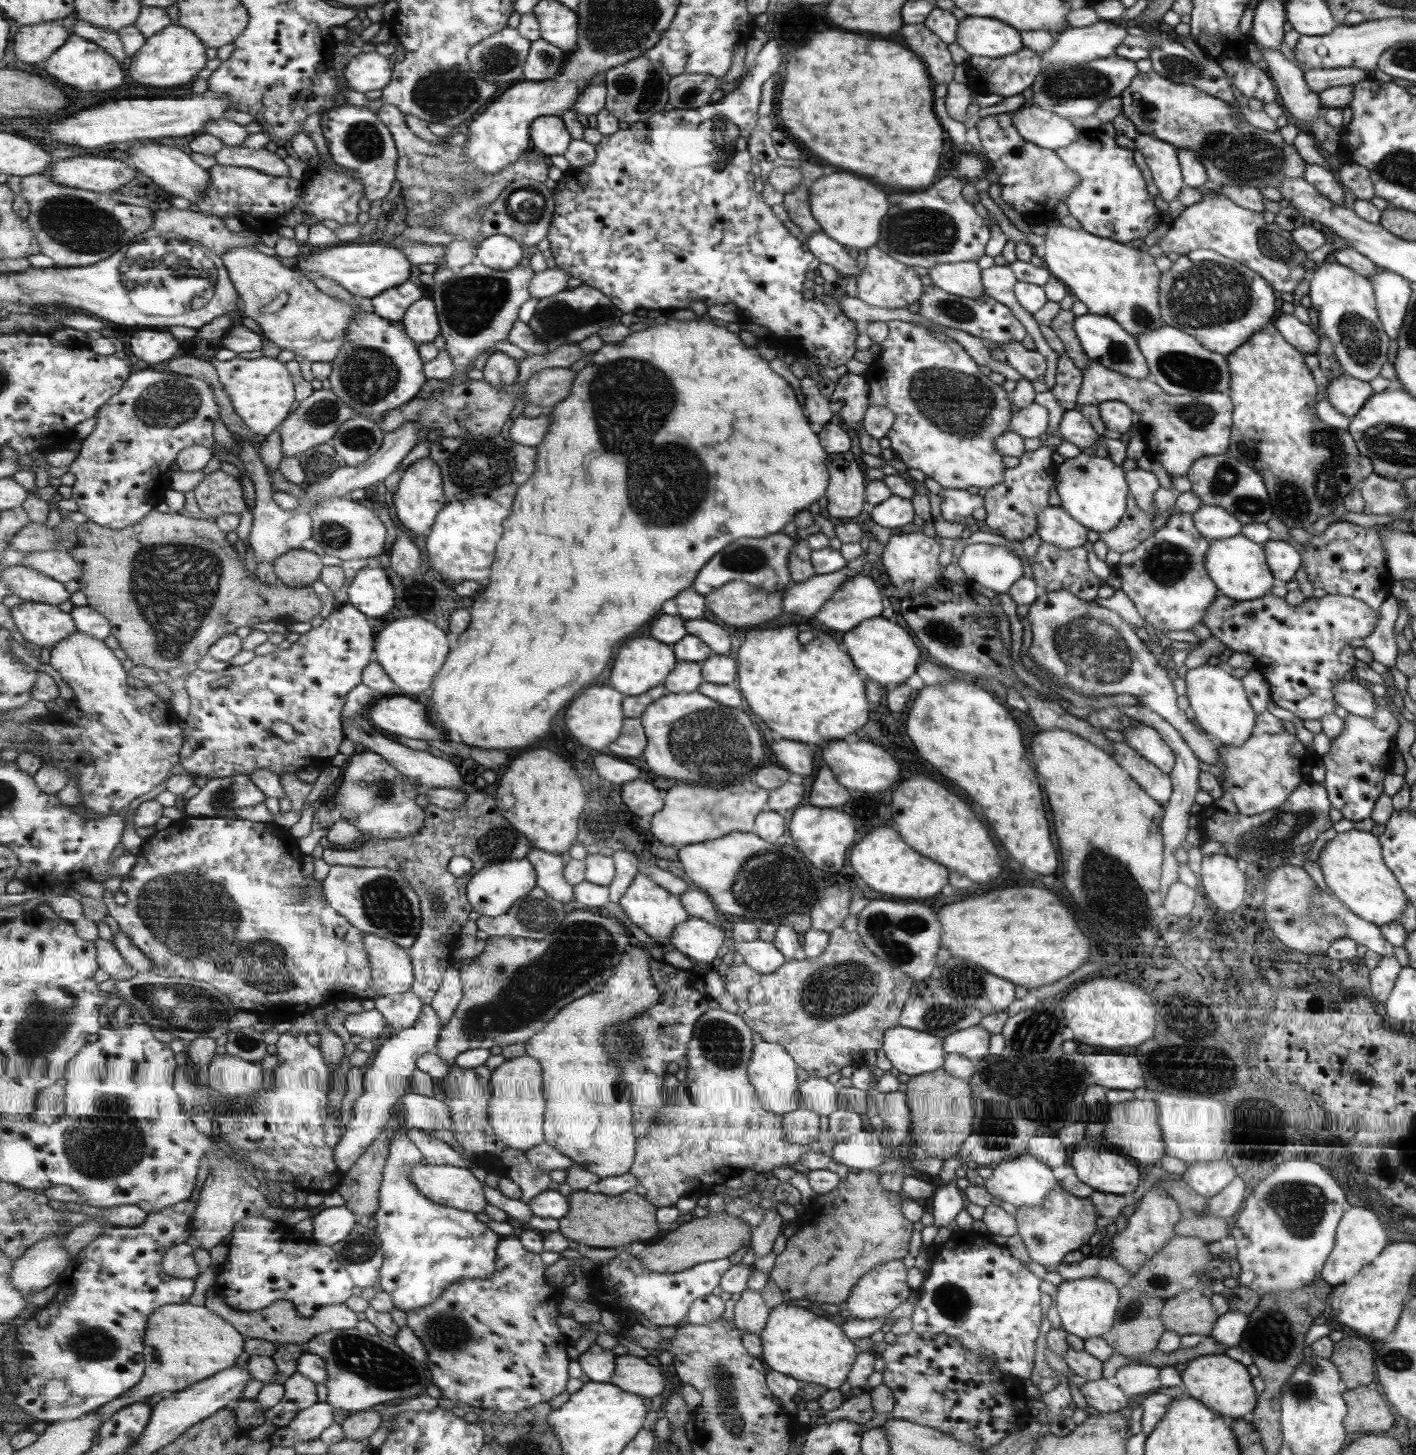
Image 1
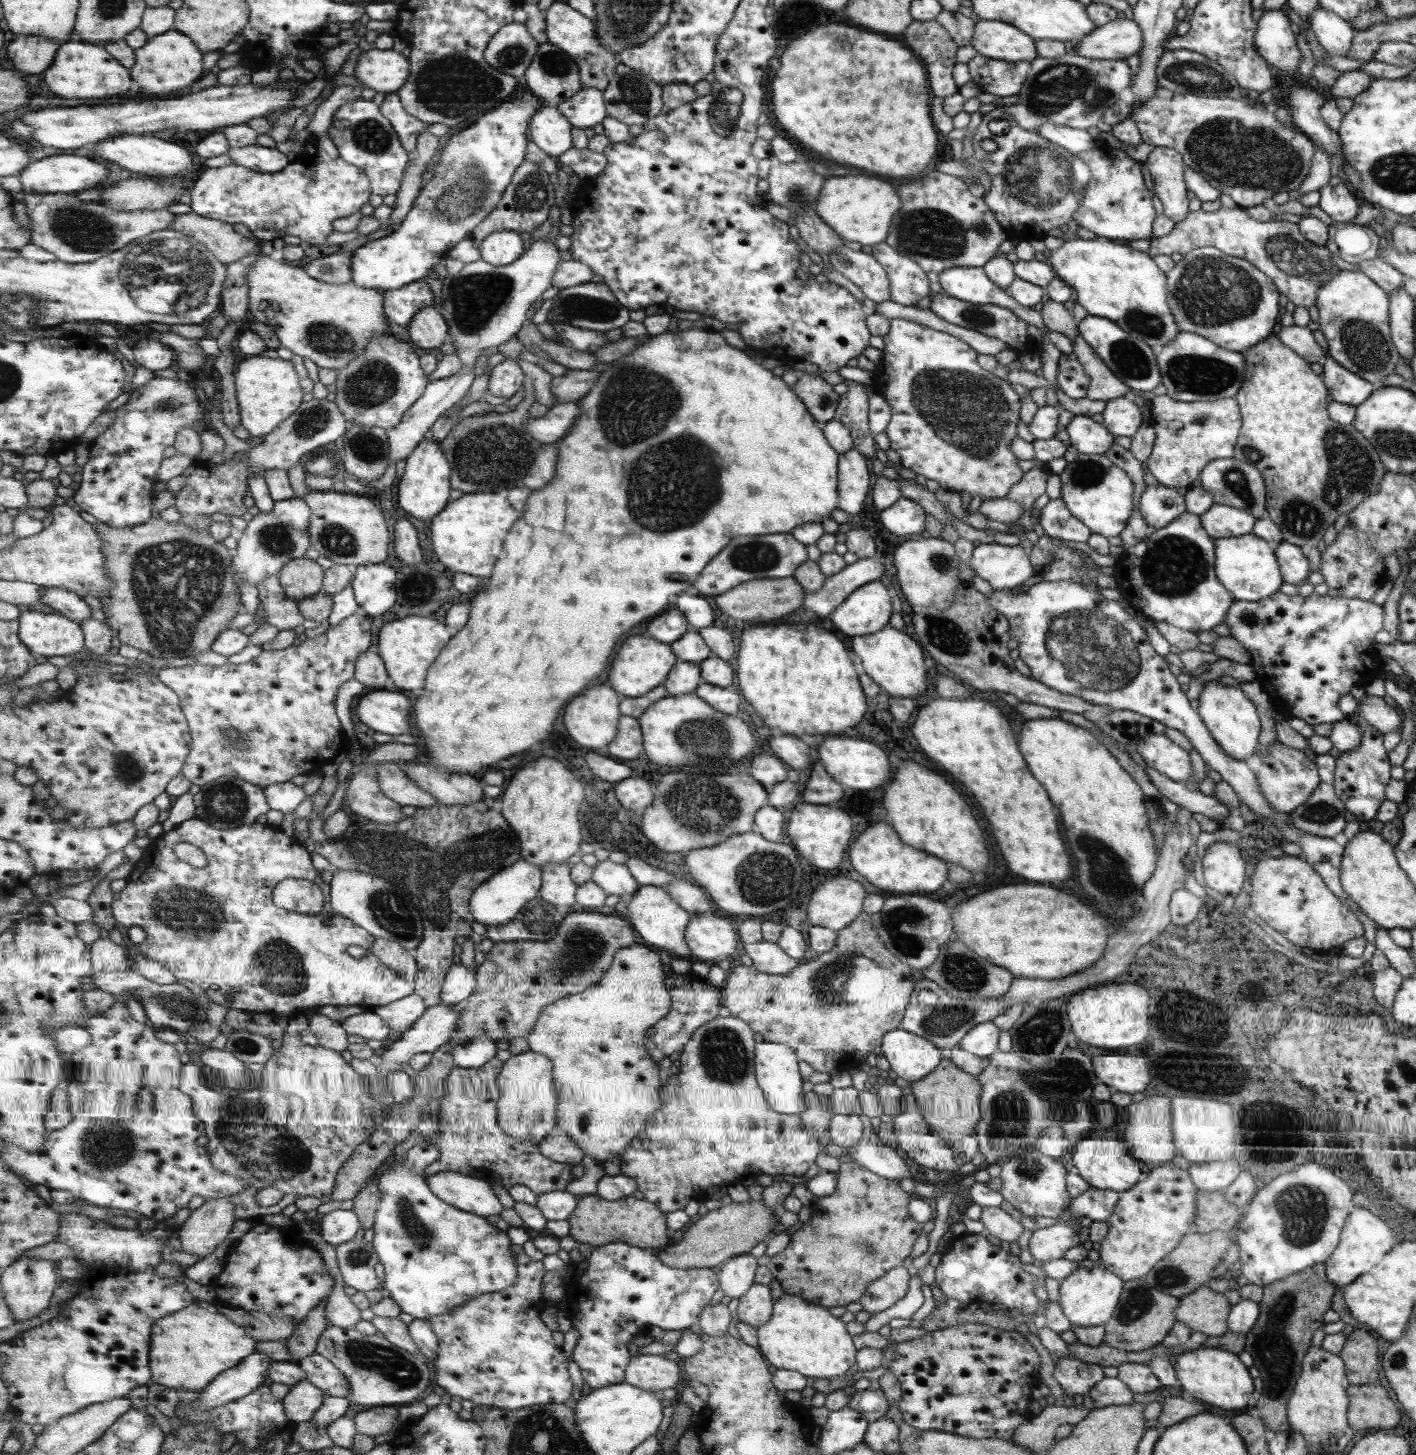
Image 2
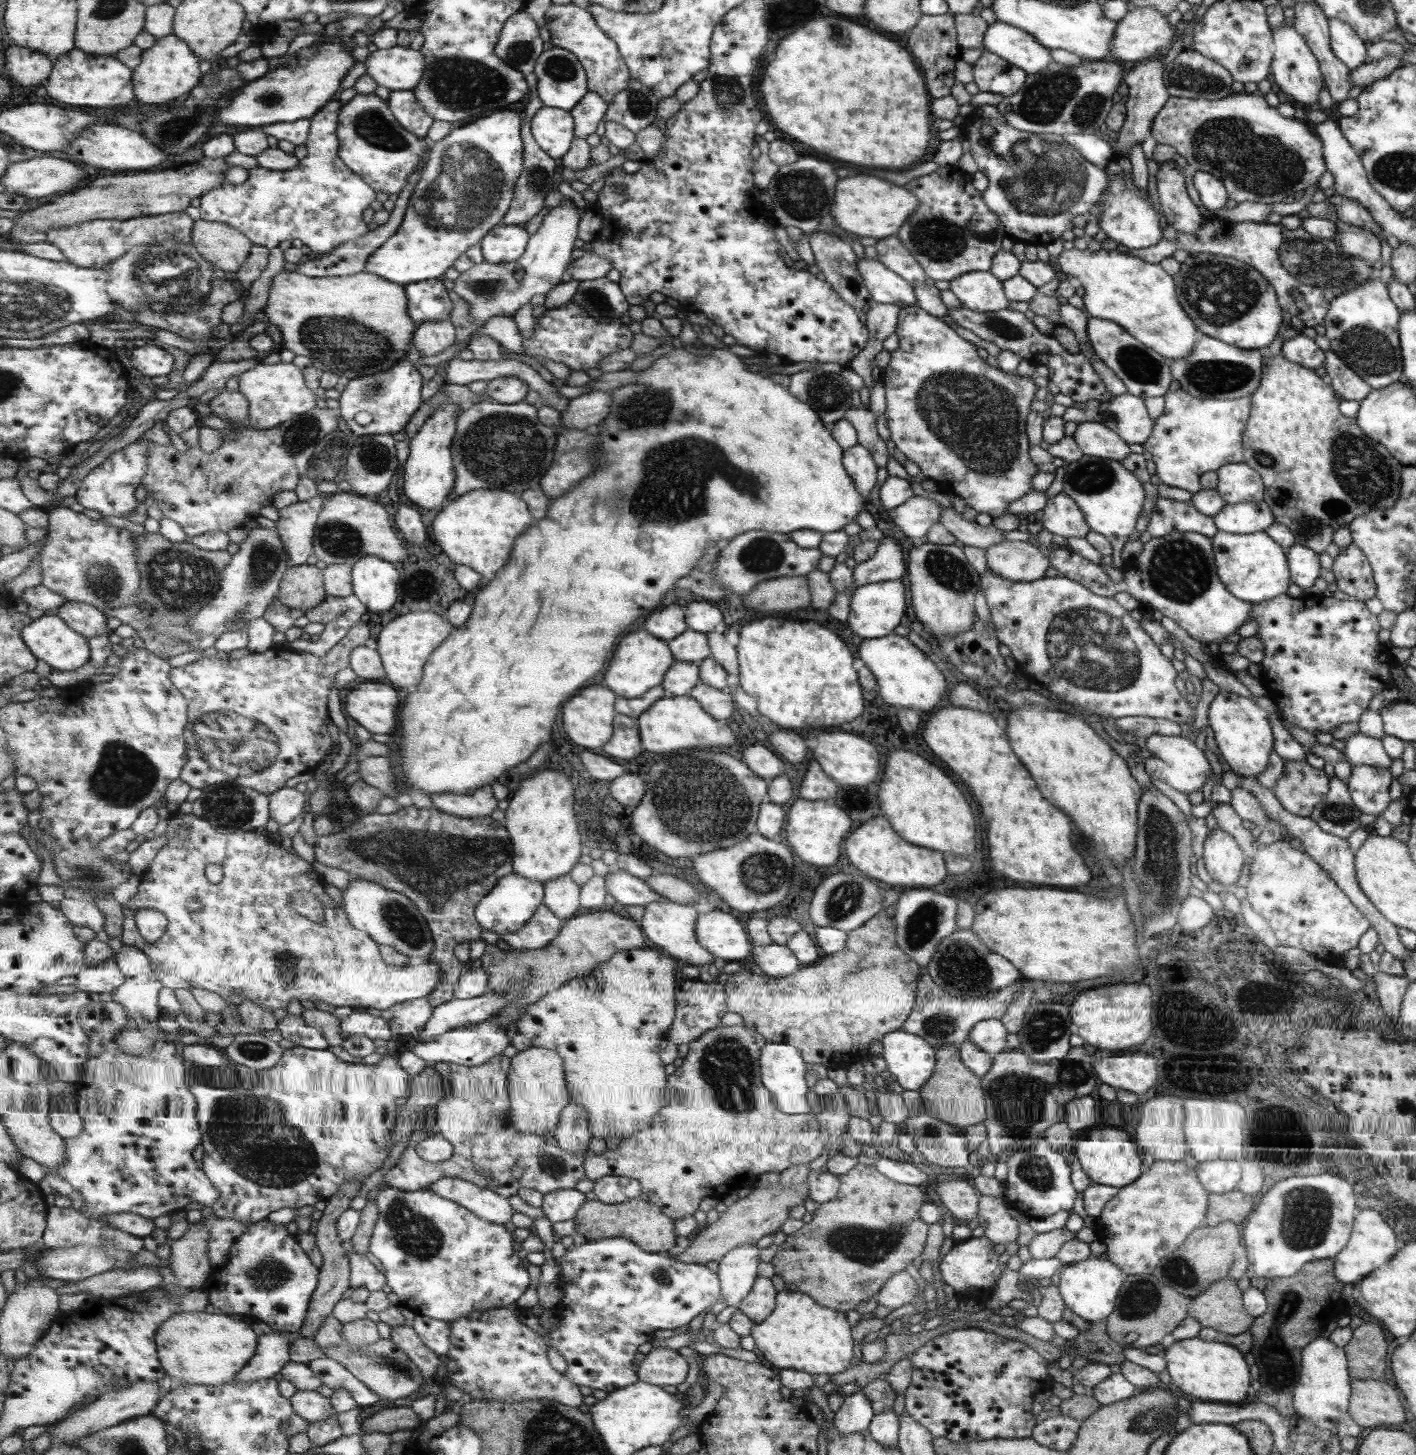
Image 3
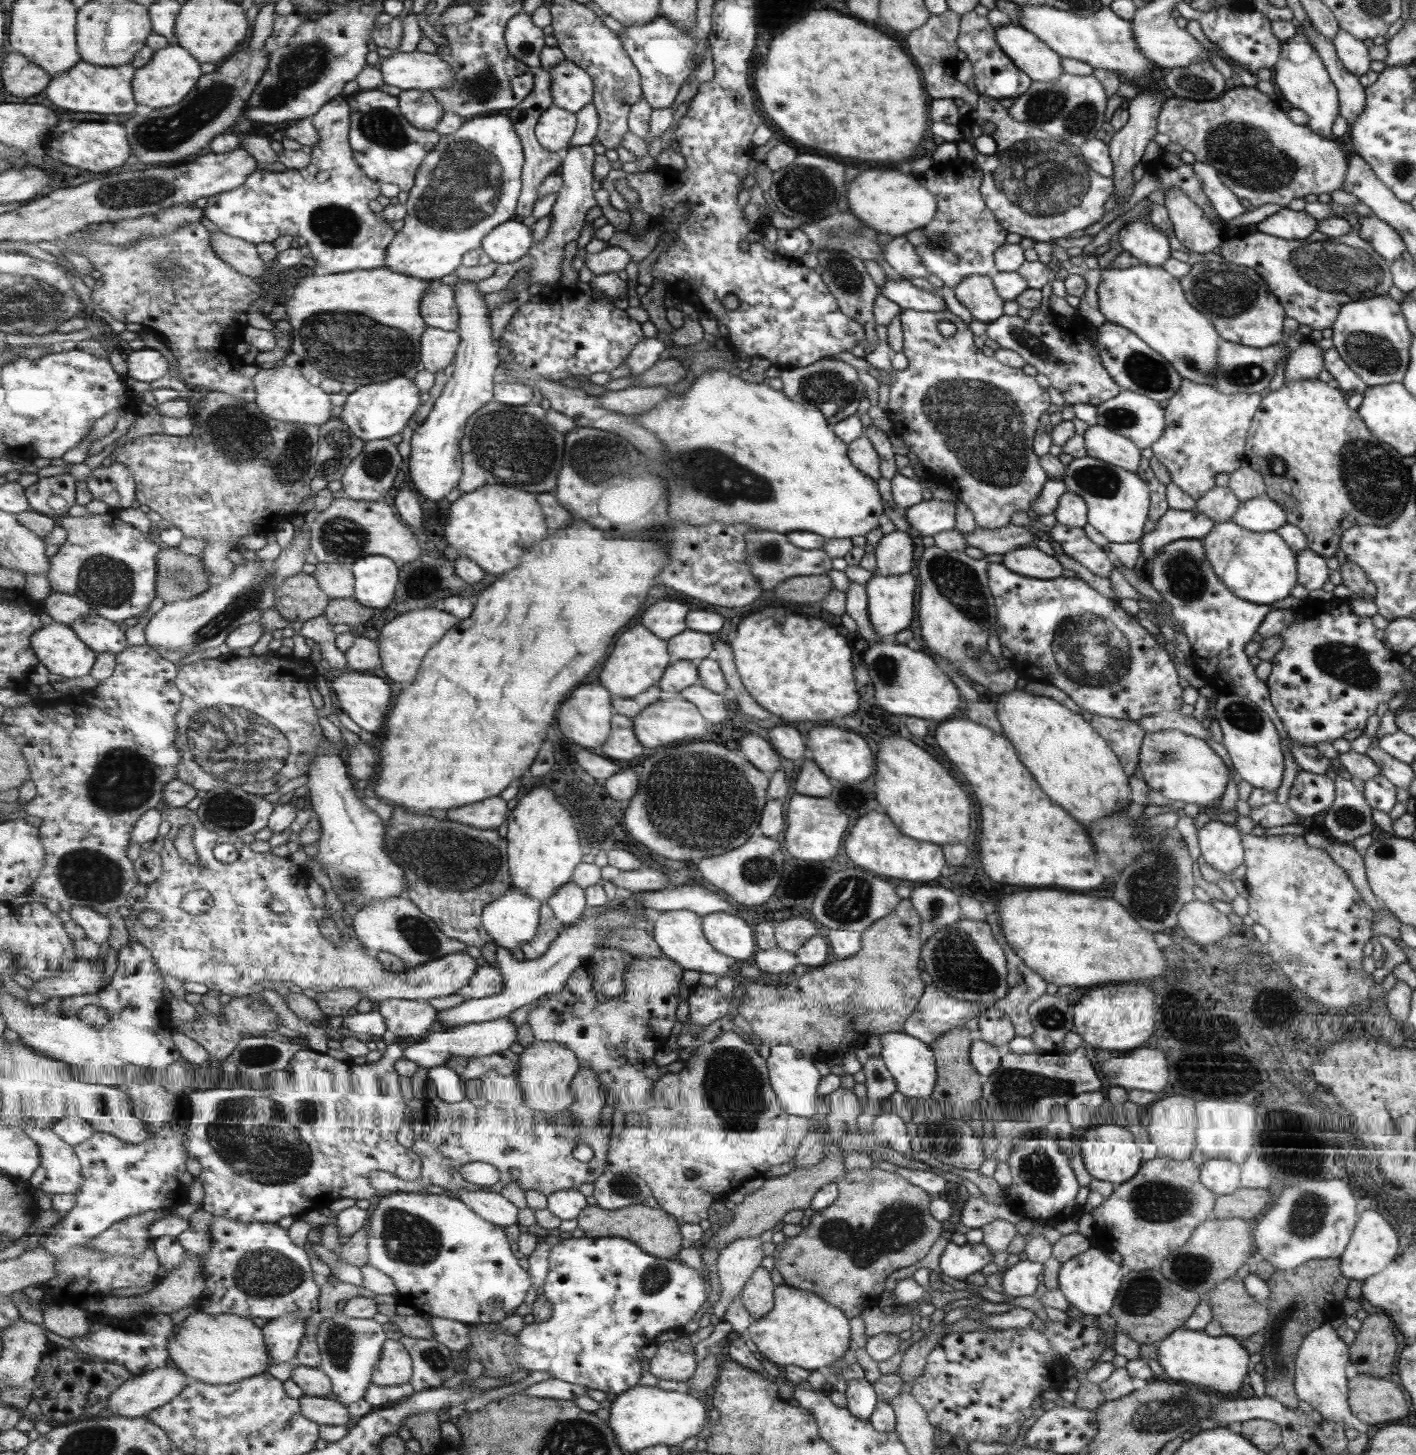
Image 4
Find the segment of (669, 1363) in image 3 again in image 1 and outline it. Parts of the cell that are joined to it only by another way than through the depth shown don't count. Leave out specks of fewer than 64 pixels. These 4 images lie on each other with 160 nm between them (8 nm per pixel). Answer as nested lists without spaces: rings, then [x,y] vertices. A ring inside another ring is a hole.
[[[619,1355],[610,1382],[643,1398],[653,1398],[665,1390],[664,1372],[664,1367],[655,1367],[643,1357]]]

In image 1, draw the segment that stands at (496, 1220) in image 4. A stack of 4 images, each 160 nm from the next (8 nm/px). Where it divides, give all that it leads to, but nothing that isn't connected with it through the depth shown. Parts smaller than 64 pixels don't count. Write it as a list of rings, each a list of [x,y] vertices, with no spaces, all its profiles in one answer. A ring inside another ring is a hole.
[[[415,1164],[411,1170],[413,1184],[423,1196],[437,1204],[467,1212],[484,1212],[488,1204],[485,1184],[481,1184],[468,1168]]]

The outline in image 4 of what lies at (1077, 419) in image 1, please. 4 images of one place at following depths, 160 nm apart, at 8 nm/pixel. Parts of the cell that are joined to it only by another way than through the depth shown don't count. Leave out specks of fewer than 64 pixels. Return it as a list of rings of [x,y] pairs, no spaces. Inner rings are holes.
[[[1097,423],[1088,426],[1082,437],[1090,457],[1135,472],[1140,450],[1128,438]]]

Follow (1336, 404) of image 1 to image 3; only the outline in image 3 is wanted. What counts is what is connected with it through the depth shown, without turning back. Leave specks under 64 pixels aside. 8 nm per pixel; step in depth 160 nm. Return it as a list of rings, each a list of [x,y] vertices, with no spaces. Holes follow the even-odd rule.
[[[1331,350],[1324,352],[1322,364],[1331,388],[1341,400],[1360,401],[1372,389],[1362,378],[1347,368]]]

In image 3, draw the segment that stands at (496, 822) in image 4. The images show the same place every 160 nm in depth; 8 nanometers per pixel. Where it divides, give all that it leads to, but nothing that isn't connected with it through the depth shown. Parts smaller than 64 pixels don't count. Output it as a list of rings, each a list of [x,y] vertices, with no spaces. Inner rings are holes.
[[[485,784],[468,793],[443,793],[429,796],[433,808],[463,818],[478,819],[489,816],[497,804],[493,784]]]

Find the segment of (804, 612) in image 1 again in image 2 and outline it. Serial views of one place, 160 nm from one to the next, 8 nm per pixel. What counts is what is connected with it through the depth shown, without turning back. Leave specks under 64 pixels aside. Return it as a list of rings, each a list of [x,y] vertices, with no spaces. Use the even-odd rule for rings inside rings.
[[[874,558],[858,559],[847,564],[838,574],[825,578],[816,590],[804,592],[802,607],[819,618],[825,618],[838,607],[846,596],[856,588],[880,580],[884,576],[884,566]]]

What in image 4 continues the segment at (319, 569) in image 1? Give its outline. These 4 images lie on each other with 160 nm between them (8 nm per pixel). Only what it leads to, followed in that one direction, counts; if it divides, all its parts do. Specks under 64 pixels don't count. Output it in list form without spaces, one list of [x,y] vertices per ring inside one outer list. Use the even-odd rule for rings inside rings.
[[[295,574],[285,579],[278,586],[278,600],[277,606],[280,610],[280,614],[283,618],[287,618],[290,623],[292,622],[306,622],[307,620],[313,620],[321,615],[324,615],[330,604],[330,596],[325,593],[317,578],[313,574]]]

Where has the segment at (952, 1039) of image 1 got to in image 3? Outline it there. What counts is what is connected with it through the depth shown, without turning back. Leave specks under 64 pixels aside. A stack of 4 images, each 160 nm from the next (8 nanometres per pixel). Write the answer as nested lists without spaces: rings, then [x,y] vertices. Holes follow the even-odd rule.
[[[988,1019],[974,1025],[967,1041],[982,1049],[987,1057],[993,1058],[999,1052],[1006,1050],[1005,1036],[1007,1034],[1006,1026],[1000,1020]]]

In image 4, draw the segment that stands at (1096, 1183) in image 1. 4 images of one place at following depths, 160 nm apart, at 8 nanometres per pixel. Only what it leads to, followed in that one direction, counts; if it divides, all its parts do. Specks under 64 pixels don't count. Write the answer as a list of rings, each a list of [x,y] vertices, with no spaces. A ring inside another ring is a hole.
[[[1101,1125],[1095,1129],[1087,1129],[1081,1136],[1080,1155],[1083,1166],[1092,1179],[1109,1182],[1113,1186],[1126,1183],[1138,1172],[1141,1154],[1133,1144],[1133,1138],[1121,1126]]]

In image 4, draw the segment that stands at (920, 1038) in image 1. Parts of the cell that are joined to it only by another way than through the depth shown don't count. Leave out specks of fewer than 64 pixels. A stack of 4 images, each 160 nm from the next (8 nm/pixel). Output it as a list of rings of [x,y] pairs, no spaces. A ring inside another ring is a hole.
[[[889,1032],[879,1035],[878,1038],[881,1044],[879,1058],[883,1061],[887,1071],[893,1078],[896,1090],[908,1100],[911,1100],[911,1098],[925,1100],[931,1096],[934,1084],[938,1080],[938,1072],[934,1062],[933,1050],[930,1046],[902,1032]]]

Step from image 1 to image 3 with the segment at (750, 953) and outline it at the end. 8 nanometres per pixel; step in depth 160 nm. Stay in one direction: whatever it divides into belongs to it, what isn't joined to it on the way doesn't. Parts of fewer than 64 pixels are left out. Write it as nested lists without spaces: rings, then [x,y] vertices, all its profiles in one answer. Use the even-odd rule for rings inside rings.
[[[776,943],[752,947],[751,956],[763,974],[775,978],[793,974],[800,963],[785,945]]]

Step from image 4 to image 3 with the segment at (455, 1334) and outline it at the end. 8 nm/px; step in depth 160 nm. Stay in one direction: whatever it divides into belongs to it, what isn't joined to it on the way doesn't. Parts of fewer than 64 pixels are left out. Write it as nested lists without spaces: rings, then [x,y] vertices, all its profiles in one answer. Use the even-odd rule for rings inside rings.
[[[419,1315],[414,1319],[413,1328],[421,1340],[439,1356],[448,1354],[452,1345],[451,1325],[448,1321]]]

